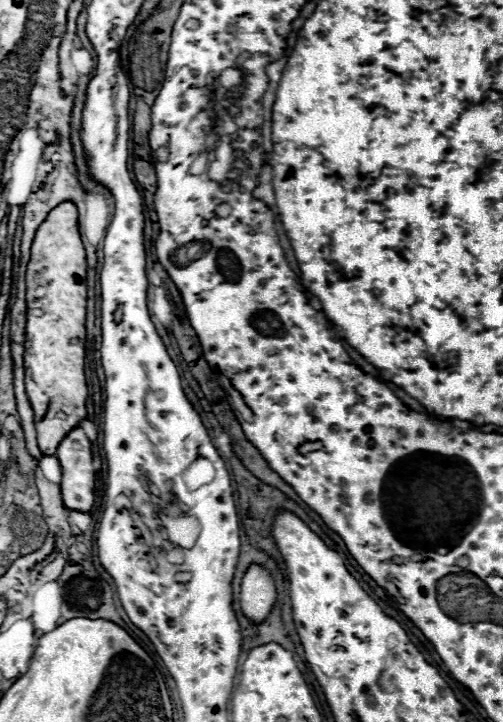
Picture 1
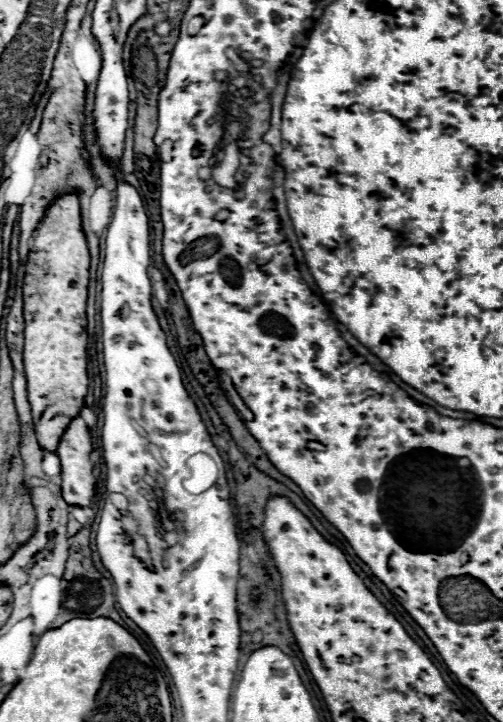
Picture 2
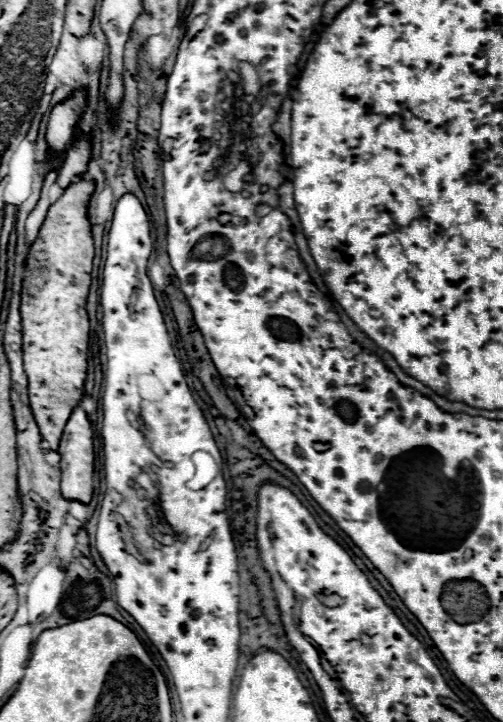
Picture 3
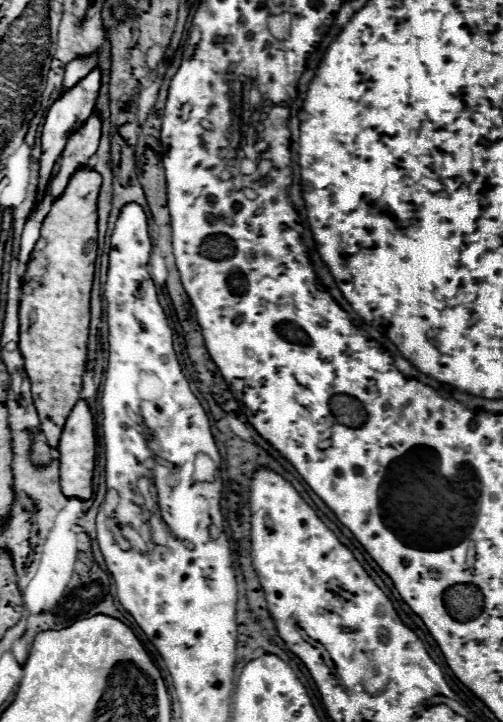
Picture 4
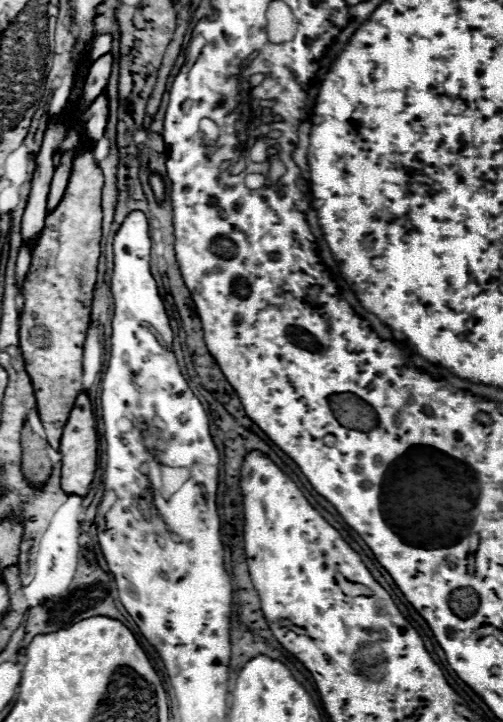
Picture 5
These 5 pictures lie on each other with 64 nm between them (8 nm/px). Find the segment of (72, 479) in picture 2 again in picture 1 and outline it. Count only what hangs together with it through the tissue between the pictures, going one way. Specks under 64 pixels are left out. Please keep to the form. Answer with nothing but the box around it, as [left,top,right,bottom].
[56,426,94,512]

